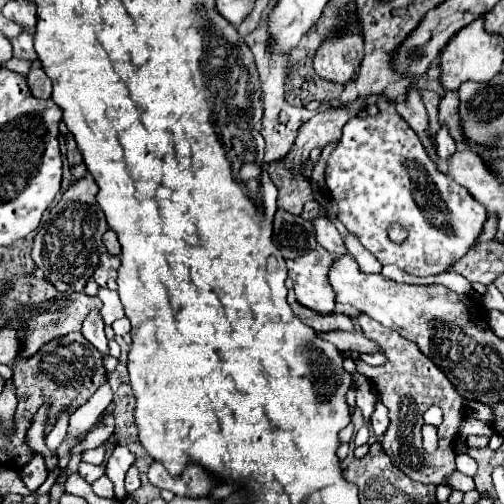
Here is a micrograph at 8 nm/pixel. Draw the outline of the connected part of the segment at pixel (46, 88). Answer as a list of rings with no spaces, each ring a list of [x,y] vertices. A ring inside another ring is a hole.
[[[34,65],[32,71],[28,73],[28,85],[30,85],[30,91],[40,99],[48,99],[52,93],[52,81],[40,65]]]

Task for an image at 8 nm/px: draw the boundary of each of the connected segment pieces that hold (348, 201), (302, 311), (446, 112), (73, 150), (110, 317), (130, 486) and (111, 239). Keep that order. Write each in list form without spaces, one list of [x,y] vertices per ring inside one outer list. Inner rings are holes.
[[[380,95],[376,99],[376,105],[380,109],[378,115],[352,117],[344,125],[342,139],[328,159],[326,185],[340,207],[338,219],[382,265],[394,263],[402,271],[418,277],[446,273],[456,261],[460,261],[468,253],[470,245],[478,239],[482,225],[488,217],[486,209],[478,205],[478,201],[474,201],[474,197],[470,197],[470,193],[462,185],[452,181],[444,171],[434,165],[434,161],[430,161],[430,155],[422,145],[420,137],[406,121],[402,121],[390,97]],[[394,223],[402,225],[408,231],[404,243],[394,243],[388,237],[388,229]]]
[[[288,291],[288,303],[292,307],[292,311],[312,329],[326,333],[326,331],[354,331],[352,319],[344,313],[316,313],[312,309],[306,309],[304,305],[300,305],[294,297],[294,291]]]
[[[448,91],[442,97],[438,107],[438,121],[442,127],[446,127],[452,133],[456,143],[466,143],[462,141],[462,133],[458,133],[458,95],[456,93]]]
[[[70,133],[66,135],[66,141],[68,141],[68,153],[66,153],[66,157],[68,157],[70,167],[74,167],[74,165],[82,163],[82,155],[80,155],[80,151],[78,151],[78,147],[76,147],[76,141],[74,141],[74,137],[72,137]]]
[[[100,289],[98,291],[98,299],[104,301],[102,307],[102,319],[106,325],[112,325],[116,319],[120,319],[124,315],[124,309],[118,301],[118,293],[116,291],[108,291],[108,289]]]
[[[131,466],[126,473],[124,480],[124,488],[128,493],[132,493],[139,488],[141,483],[140,473],[135,466]]]
[[[106,231],[104,237],[102,237],[102,241],[104,241],[104,247],[106,247],[106,251],[110,255],[114,255],[114,257],[120,255],[120,243],[118,243],[118,237],[116,237],[114,231]]]

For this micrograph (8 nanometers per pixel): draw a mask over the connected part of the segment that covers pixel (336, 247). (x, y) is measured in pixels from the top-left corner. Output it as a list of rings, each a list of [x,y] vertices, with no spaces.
[[[316,217],[316,219],[312,219],[312,225],[314,225],[314,231],[316,231],[316,241],[318,241],[318,245],[322,245],[326,251],[330,251],[330,253],[334,253],[334,255],[346,253],[346,245],[344,245],[344,241],[340,239],[338,229],[336,229],[326,217]]]

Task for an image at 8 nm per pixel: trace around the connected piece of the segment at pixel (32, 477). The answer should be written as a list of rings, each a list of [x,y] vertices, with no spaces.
[[[34,455],[30,459],[30,463],[24,465],[22,469],[22,481],[30,491],[36,491],[44,481],[46,481],[46,465],[44,465],[44,457],[42,455]]]

